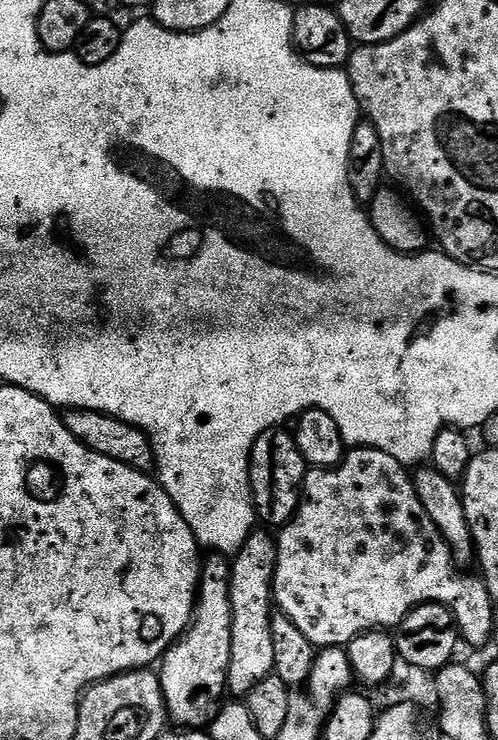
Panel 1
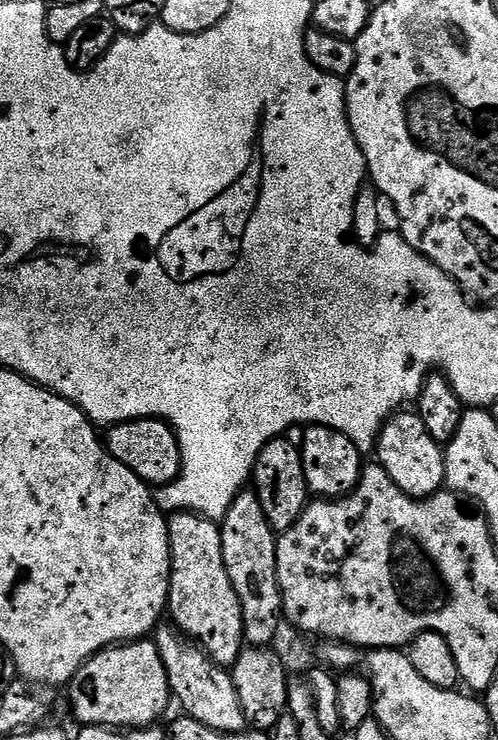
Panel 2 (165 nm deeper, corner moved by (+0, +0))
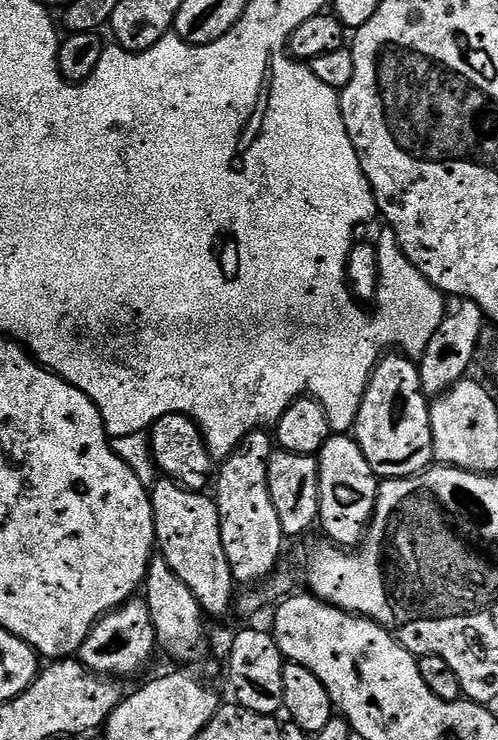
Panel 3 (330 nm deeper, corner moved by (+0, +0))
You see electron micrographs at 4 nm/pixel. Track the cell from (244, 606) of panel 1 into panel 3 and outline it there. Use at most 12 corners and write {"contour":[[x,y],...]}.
{"contour":[[246,438],[214,499],[232,579],[277,571],[286,537],[268,489],[274,440]]}

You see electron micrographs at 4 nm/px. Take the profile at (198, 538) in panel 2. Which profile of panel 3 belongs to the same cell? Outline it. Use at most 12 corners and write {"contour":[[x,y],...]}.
{"contour":[[160,478],[156,548],[205,617],[234,608],[220,511]]}

